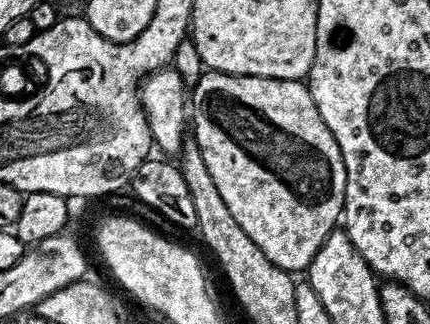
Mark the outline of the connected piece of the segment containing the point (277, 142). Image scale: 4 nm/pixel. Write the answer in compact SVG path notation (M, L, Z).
M204 70L189 91L189 123L193 131L195 127L195 132L193 132L195 144L201 149L201 157L205 157L205 165L217 184L221 198L225 201L225 205L229 205L229 213L233 213L233 221L237 221L237 225L241 225L241 229L249 233L253 245L257 245L257 249L261 249L261 253L265 253L265 257L269 257L273 265L277 265L282 271L306 272L311 266L317 249L321 249L325 237L329 237L329 233L340 226L345 201L345 185L347 184L347 170L345 161L341 157L341 149L329 125L321 121L321 113L317 113L317 105L313 105L313 97L306 82L297 79L270 79L269 77L230 75L220 71Z

